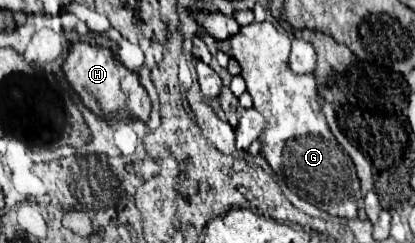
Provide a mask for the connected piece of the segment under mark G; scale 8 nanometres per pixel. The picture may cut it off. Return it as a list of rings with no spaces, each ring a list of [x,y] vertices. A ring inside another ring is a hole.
[[[265,20],[263,24],[253,22],[243,26],[239,34],[227,40],[217,40],[215,44],[217,50],[225,50],[239,62],[241,76],[253,96],[253,108],[267,120],[261,134],[261,146],[273,172],[289,184],[299,198],[319,206],[327,214],[357,218],[357,200],[361,198],[361,192],[355,166],[325,122],[315,94],[314,75],[299,76],[289,70],[289,36],[279,34],[275,26]]]

